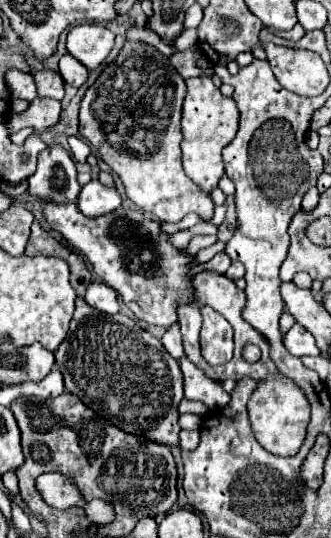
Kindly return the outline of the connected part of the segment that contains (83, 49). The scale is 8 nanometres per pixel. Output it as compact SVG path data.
M80 25L68 33L68 53L86 69L96 69L114 47L114 33L102 25Z

